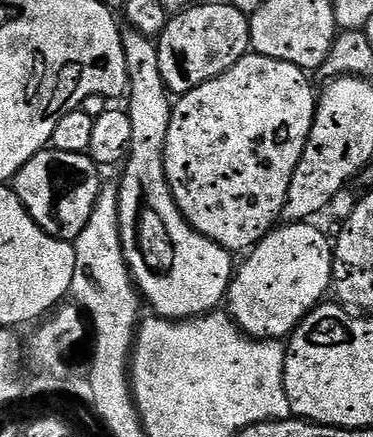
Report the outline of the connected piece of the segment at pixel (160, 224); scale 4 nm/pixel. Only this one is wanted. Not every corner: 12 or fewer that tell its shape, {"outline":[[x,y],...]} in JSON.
{"outline":[[120,34],[133,129],[123,255],[158,317],[224,305],[233,254],[177,208],[158,45]]}

